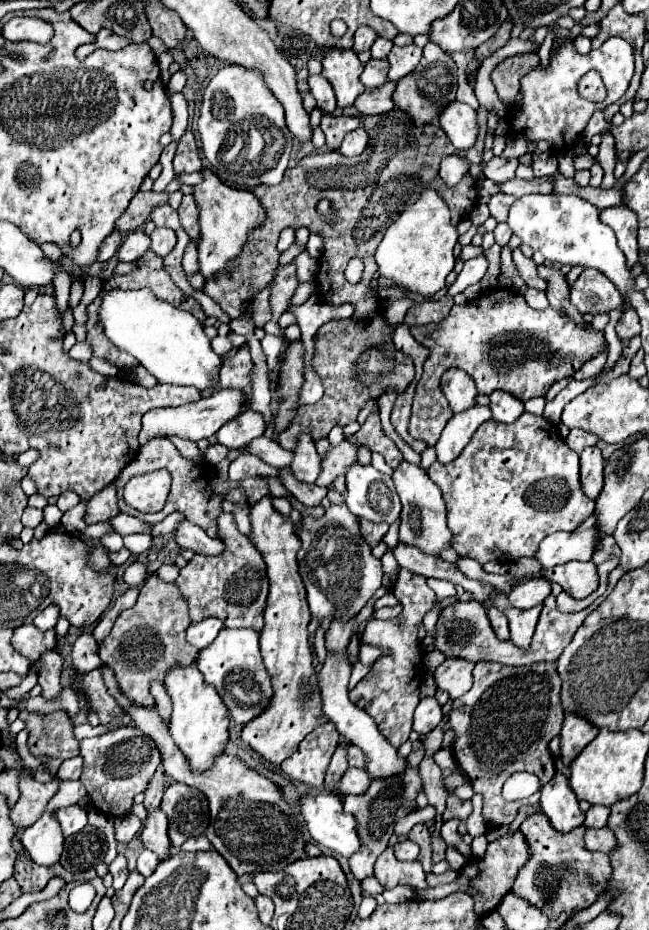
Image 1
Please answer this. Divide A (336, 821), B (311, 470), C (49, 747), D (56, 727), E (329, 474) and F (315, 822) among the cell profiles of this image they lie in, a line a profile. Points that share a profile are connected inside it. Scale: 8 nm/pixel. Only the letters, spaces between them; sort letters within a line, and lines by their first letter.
A F
B
C D
E

